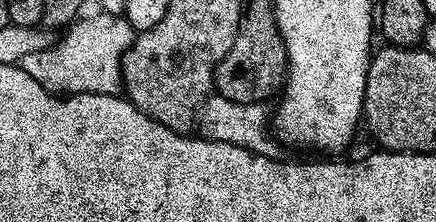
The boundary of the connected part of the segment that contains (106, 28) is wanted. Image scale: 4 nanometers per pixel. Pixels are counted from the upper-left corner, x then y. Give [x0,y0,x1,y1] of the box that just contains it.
[23,16,137,96]

